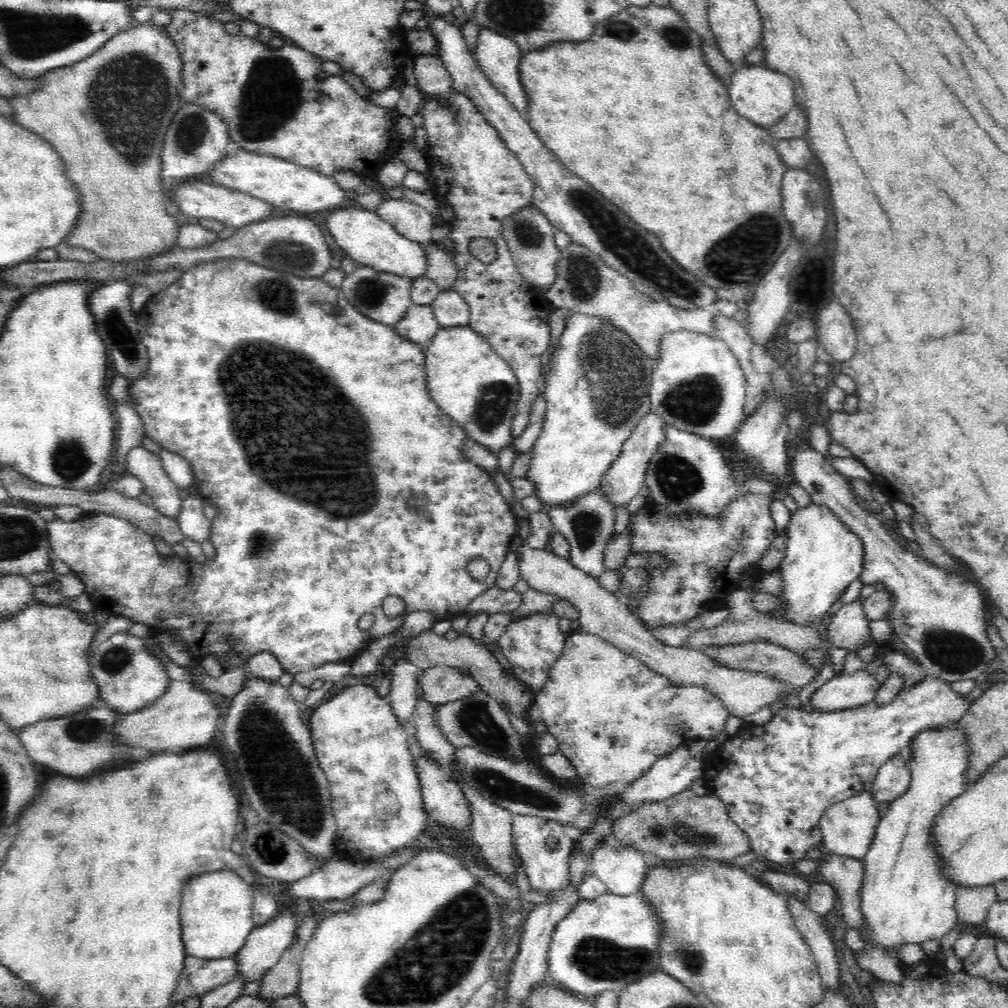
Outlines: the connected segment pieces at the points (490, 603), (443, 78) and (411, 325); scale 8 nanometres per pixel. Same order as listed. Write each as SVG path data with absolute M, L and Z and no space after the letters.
M494 584L490 590L468 604L465 616L471 618L477 612L487 612L489 616L499 614L499 612L508 614L516 610L520 604L522 604L522 593L516 589L502 590Z
M417 55L413 57L414 76L418 79L418 88L426 94L452 94L453 81L444 67L442 59L432 55Z
M412 304L405 317L397 322L393 328L402 338L425 349L431 343L432 337L441 329L441 326L435 319L431 305Z

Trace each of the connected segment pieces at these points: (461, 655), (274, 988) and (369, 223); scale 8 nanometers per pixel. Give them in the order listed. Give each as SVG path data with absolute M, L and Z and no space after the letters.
M424 631L418 636L400 642L398 645L388 647L383 658L380 659L383 667L391 668L394 666L394 662L396 662L394 654L398 649L404 649L407 661L414 663L421 671L436 665L454 668L467 667L469 674L479 682L482 690L486 691L493 699L496 699L498 703L507 705L509 714L528 720L527 711L534 704L534 691L525 682L522 682L512 670L510 674L505 673L498 660L482 642L466 634L459 636L456 640L448 640L444 636L434 634L432 631Z
M310 911L295 932L295 941L280 957L280 962L270 968L262 979L258 999L276 1001L298 992L300 988L300 968L306 944L312 940L320 918Z
M351 207L348 210L334 210L328 218L328 232L352 260L378 272L392 273L414 280L418 276L424 276L428 268L425 244L402 236L392 224L382 220L378 213L370 209Z

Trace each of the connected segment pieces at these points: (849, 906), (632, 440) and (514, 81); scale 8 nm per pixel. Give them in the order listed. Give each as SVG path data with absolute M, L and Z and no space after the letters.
M834 853L822 855L817 861L819 868L817 872L834 887L837 897L842 900L841 912L847 927L863 929L861 911L861 888L865 873L863 861Z
M648 414L636 425L632 434L625 440L622 445L620 456L610 465L605 472L600 485L599 492L612 501L614 507L626 506L634 497L638 495L642 486L646 484L646 471L652 455L657 451L661 442L665 439L665 426L668 425L666 419L657 414Z
M480 27L478 45L473 55L482 73L522 114L527 113L528 99L520 83L520 59L522 52L510 38L494 30Z

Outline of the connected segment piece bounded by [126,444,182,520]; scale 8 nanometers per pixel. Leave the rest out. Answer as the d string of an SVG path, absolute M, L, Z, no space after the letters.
M140 444L128 452L126 462L128 472L142 481L144 493L151 497L151 506L161 514L178 520L182 498L178 494L178 486L164 471L161 456Z

